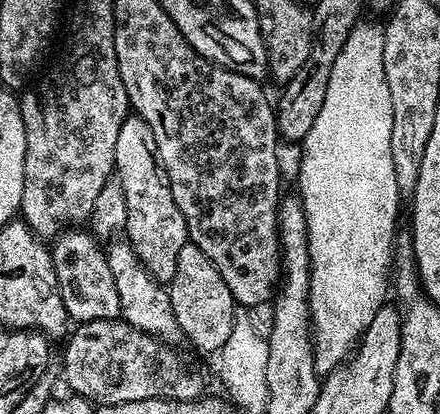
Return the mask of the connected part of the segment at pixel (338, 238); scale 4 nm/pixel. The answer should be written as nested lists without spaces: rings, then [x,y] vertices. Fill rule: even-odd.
[[[364,21],[354,25],[347,43],[343,43],[343,51],[339,51],[339,59],[335,59],[335,67],[331,67],[327,99],[323,99],[319,119],[315,119],[305,136],[302,169],[295,182],[296,188],[301,188],[299,196],[309,228],[311,340],[315,346],[315,367],[321,375],[336,369],[354,352],[363,331],[367,331],[367,323],[386,304],[385,292],[388,294],[391,289],[393,246],[399,232],[397,208],[403,201],[403,194],[395,183],[395,162],[391,159],[393,108],[383,71],[385,31],[380,24]]]

